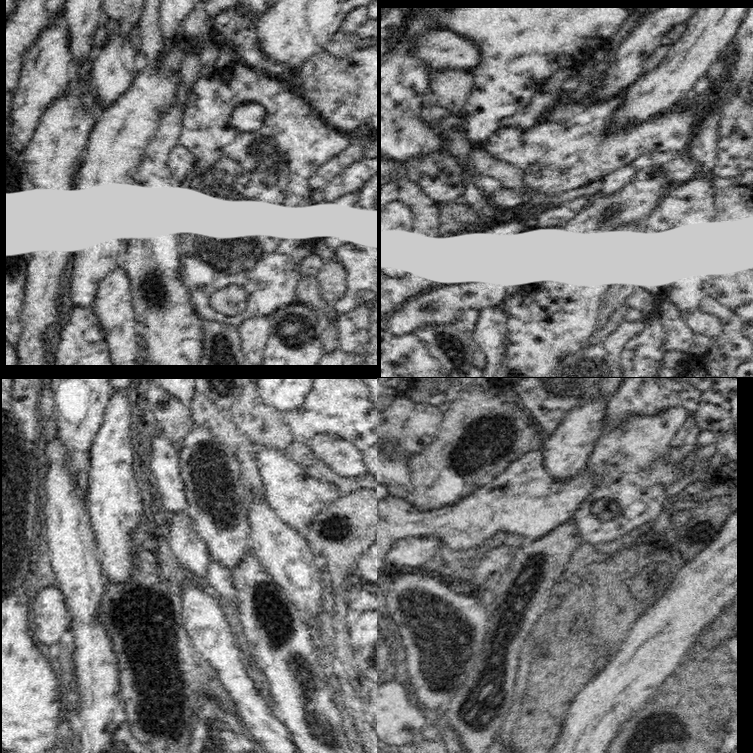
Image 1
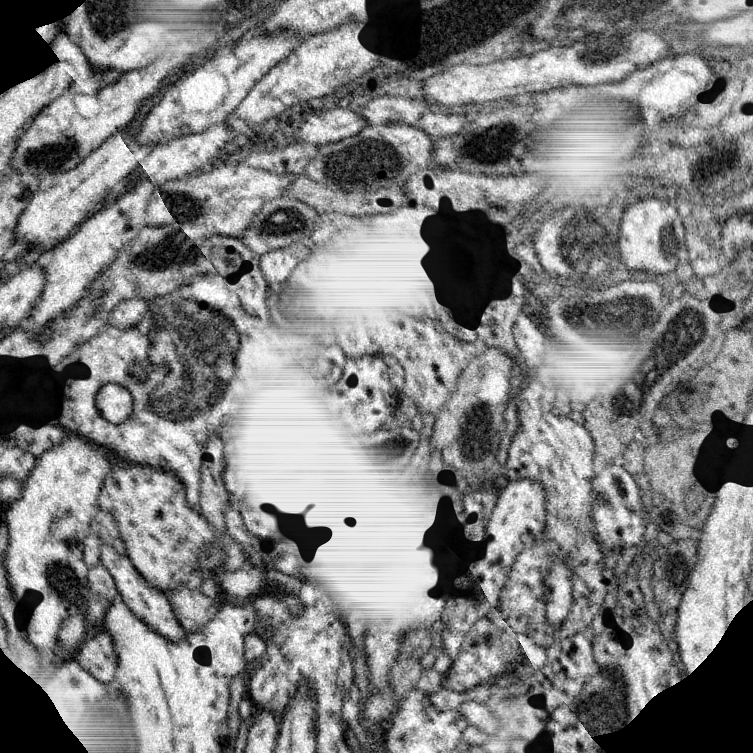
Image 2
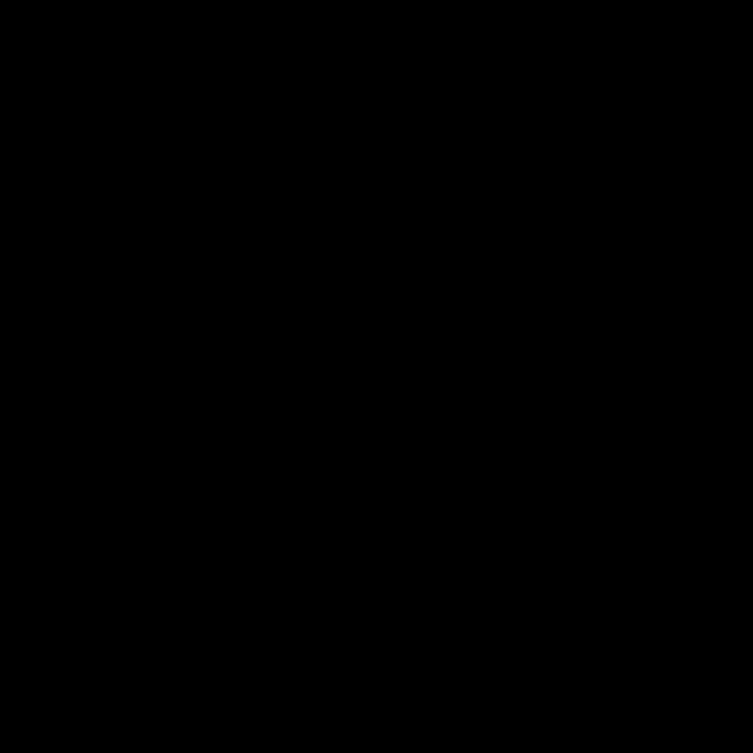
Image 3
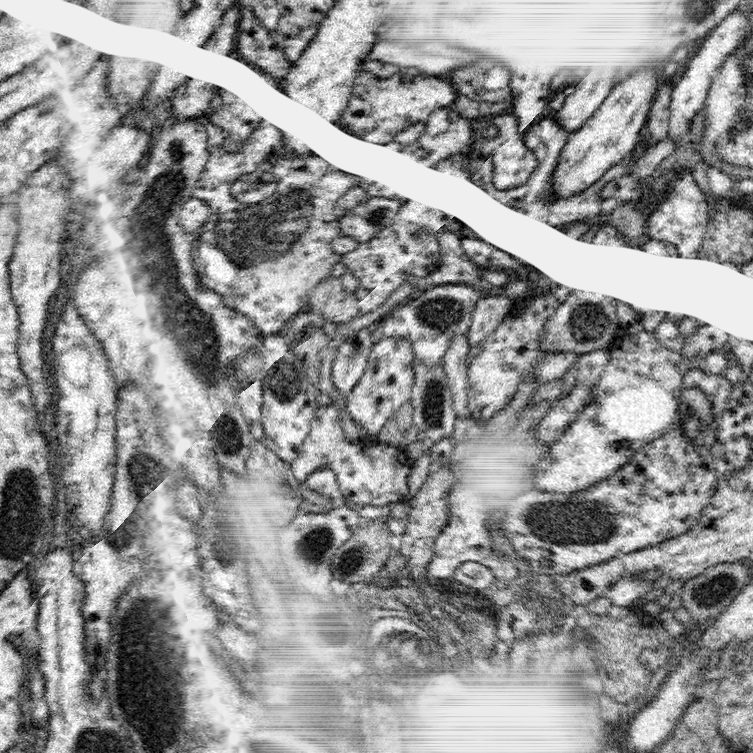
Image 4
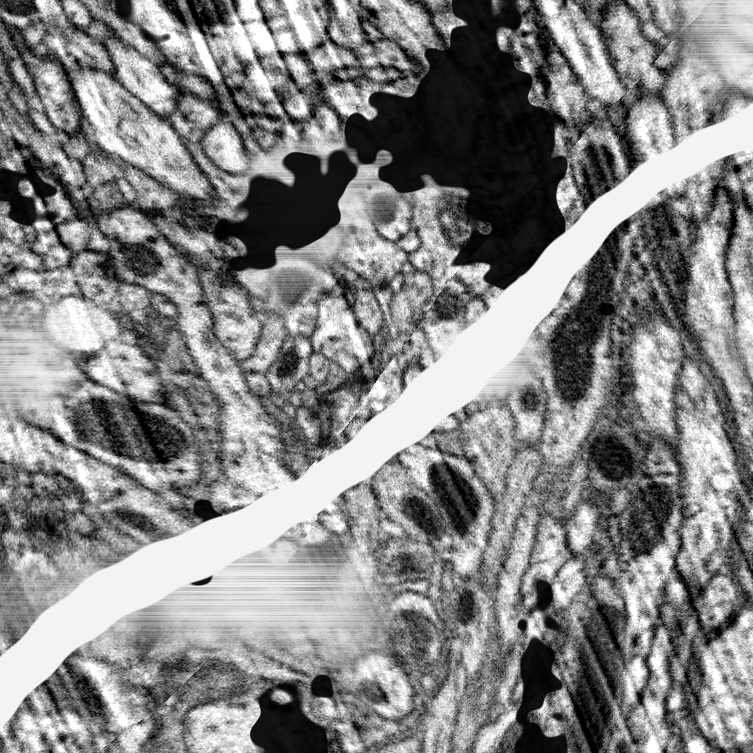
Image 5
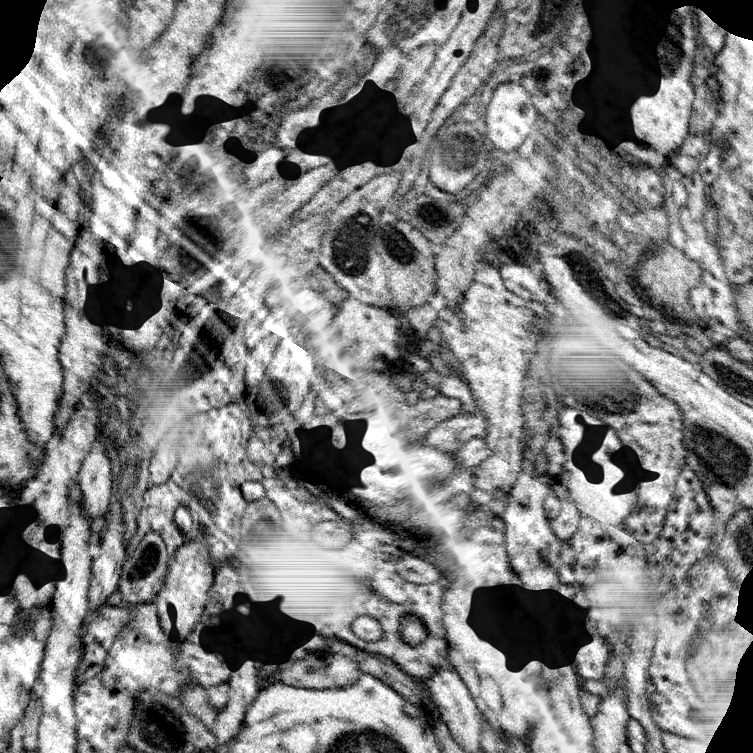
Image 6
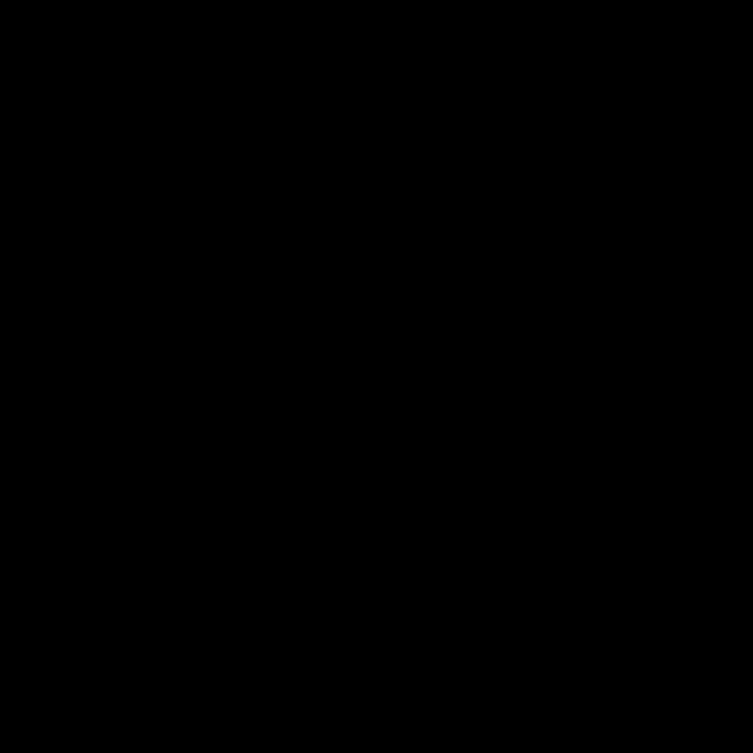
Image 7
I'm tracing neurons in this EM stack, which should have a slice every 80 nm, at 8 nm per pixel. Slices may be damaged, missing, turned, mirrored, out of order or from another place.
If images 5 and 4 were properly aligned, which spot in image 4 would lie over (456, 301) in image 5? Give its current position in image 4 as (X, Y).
(272, 378)

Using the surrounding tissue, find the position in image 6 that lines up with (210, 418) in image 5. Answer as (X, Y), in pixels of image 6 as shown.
(528, 386)

